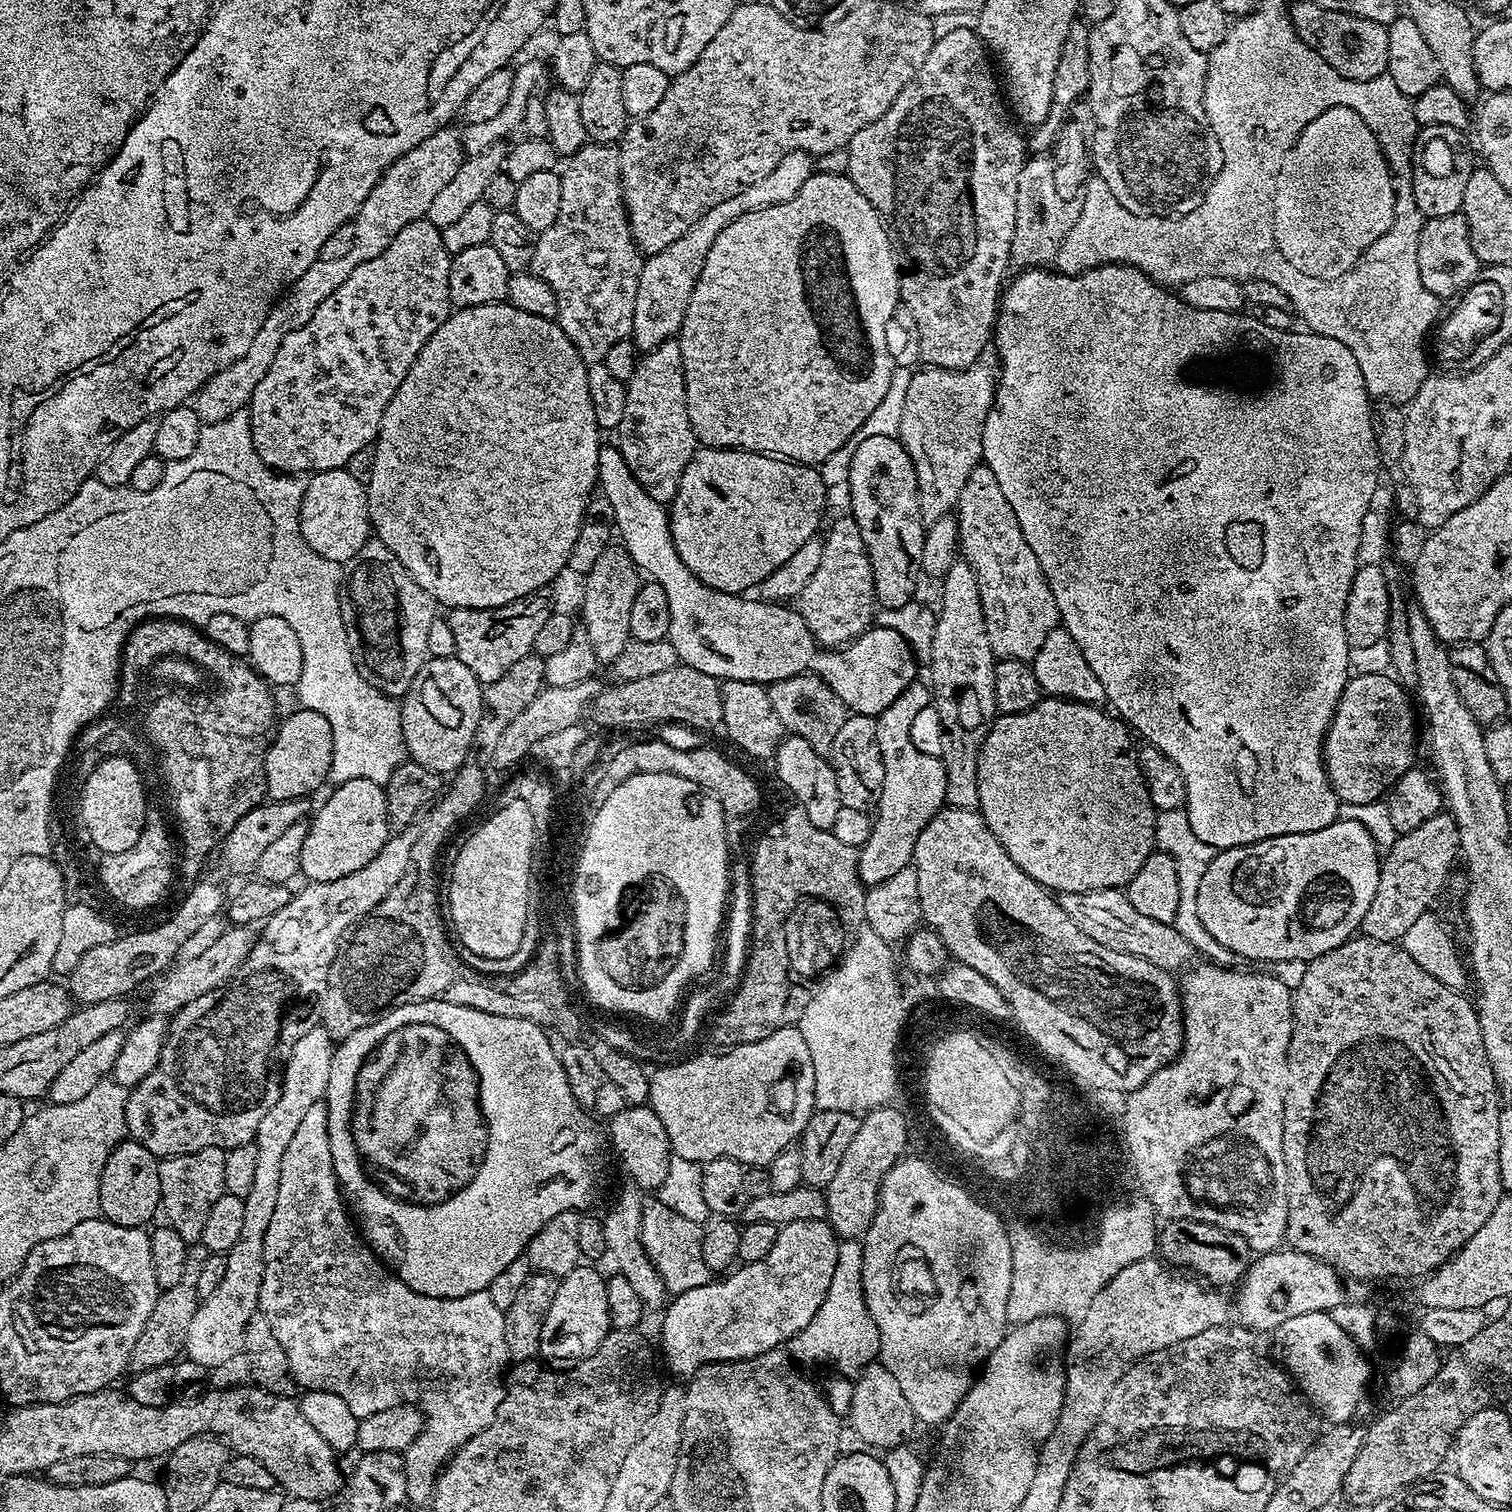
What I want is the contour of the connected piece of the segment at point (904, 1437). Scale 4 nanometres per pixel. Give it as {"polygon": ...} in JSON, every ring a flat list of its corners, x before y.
{"polygon":[[879,1362,869,1364,855,1377,851,1420,853,1430,869,1444,865,1445,872,1450,887,1450,896,1448,900,1444,908,1444,911,1441,912,1431,918,1428,916,1415,914,1410,910,1410,910,1402,906,1402,906,1394,902,1394,902,1386,898,1386,898,1378,894,1378,894,1374,890,1374,890,1370,886,1370,884,1365]]}

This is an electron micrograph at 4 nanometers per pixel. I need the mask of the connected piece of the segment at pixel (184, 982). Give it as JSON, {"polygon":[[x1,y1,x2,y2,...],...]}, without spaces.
{"polygon":[[230,926,222,934,222,938,218,938,218,942,210,946,210,950,205,950,198,958,190,958,190,962,173,967,159,981,161,984,156,988,156,997,152,1000,151,1011,165,1018,171,1017,190,1002,194,1002,194,998,202,998,202,994,210,994,210,990,222,987,246,962,257,939,257,933,251,927]]}

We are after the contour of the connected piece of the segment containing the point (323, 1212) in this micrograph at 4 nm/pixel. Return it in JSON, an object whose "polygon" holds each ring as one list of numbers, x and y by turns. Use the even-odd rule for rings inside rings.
{"polygon":[[319,1104,312,1107,306,1112,306,1116,302,1118,302,1126,298,1126,297,1133,294,1134,293,1141,290,1142,290,1146,286,1146,286,1154,282,1158,282,1170,280,1171,280,1189,278,1190,278,1206,274,1210,274,1218,270,1222,268,1227,268,1233,266,1234,266,1242,264,1243,264,1282,262,1284,262,1290,260,1291,260,1302,263,1311,266,1313,268,1321,274,1326,274,1334,278,1334,278,1342,282,1342,282,1350,286,1350,286,1358,290,1362,290,1370,294,1377,297,1385,301,1384,301,1389,307,1390,312,1389,314,1391,330,1391,333,1394,338,1394,339,1397,346,1400,352,1412,359,1418,359,1420,366,1417,370,1417,372,1414,378,1414,379,1411,393,1409,394,1406,400,1406,404,1404,415,1404,426,1417,426,1427,424,1434,419,1436,415,1442,408,1447,406,1453,406,1463,408,1465,408,1479,413,1485,416,1484,420,1488,425,1490,433,1487,434,1481,437,1476,440,1475,445,1464,455,1456,456,1451,465,1444,466,1441,474,1438,482,1430,486,1430,490,1426,490,1422,494,1422,494,1418,498,1414,498,1410,502,1406,504,1401,504,1393,506,1391,506,1373,510,1368,510,1353,508,1350,508,1343,506,1342,506,1322,504,1317,506,1315,505,1309,494,1306,494,1298,490,1298,490,1294,485,1290,483,1292,475,1292,474,1294,466,1294,465,1296,459,1296,458,1298,430,1298,426,1294,418,1294,414,1290,410,1290,410,1286,405,1280,400,1279,399,1275,391,1267,384,1268,384,1264,375,1256,374,1253,368,1249,368,1244,363,1240,362,1237,356,1233,356,1228,352,1225,352,1220,348,1217,349,1209,346,1207,345,1197,342,1195,342,1189,340,1182,336,1177,335,1162,333,1160,333,1146,331,1142,331,1134,329,1132,330,1113,327,1105]]}

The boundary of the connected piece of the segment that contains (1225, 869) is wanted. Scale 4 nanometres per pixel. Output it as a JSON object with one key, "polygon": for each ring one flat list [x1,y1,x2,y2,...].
{"polygon":[[1339,818,1330,826,1326,826,1322,830,1314,830,1310,834,1286,834,1278,838,1263,840,1257,844,1225,848,1217,851,1215,858,1213,858,1206,870,1206,874,1202,876,1202,886,1198,888,1198,898,1196,899,1199,917,1202,918,1202,926,1206,926,1206,930,1213,938,1217,939,1218,942,1222,942,1222,946,1226,946,1226,950,1230,950,1234,954,1242,954,1245,961,1310,961,1322,954,1326,954,1330,950,1334,950,1338,946,1342,946,1346,941,1357,935,1362,918,1366,918,1366,910,1370,910,1370,902,1374,902,1376,897,1381,863,1382,856,1378,851,1375,838,1370,834,1370,830,1358,822,1350,822,1349,820,1341,820]]}

